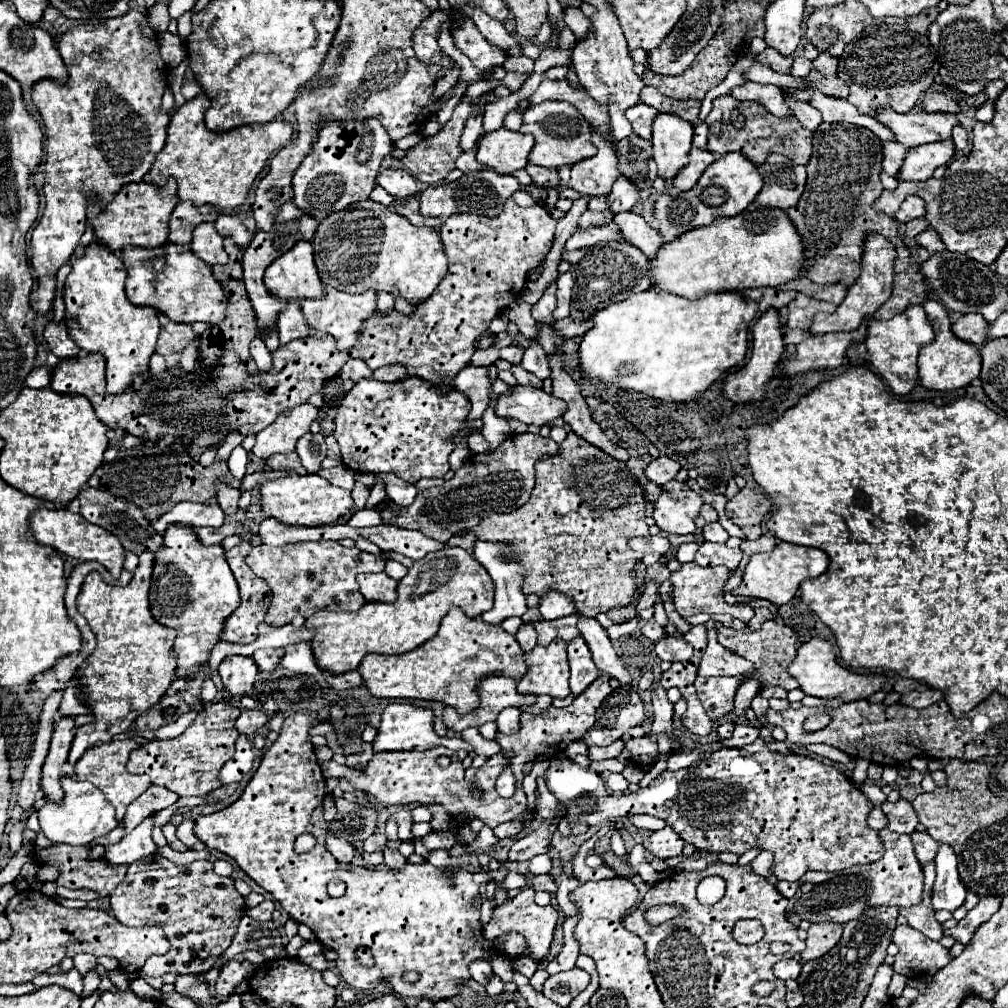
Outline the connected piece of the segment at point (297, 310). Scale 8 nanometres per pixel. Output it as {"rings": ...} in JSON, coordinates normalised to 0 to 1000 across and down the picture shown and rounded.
{"rings":[[[288,299],[284,307],[280,307],[280,313],[276,313],[276,328],[278,340],[288,340],[292,336],[308,332],[308,322],[300,313],[298,299]]]}

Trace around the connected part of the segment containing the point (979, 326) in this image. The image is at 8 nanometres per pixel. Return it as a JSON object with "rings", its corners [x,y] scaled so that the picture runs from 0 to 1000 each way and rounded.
{"rings":[[[960,311],[960,313],[952,313],[946,320],[944,320],[944,330],[964,342],[974,342],[978,338],[978,330],[980,330],[980,318],[974,316],[974,313],[970,311]]]}

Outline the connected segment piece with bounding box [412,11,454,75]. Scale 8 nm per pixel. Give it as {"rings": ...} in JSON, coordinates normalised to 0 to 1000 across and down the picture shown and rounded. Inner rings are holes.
{"rings":[[[433,11],[429,13],[419,25],[417,29],[411,31],[411,51],[415,55],[415,59],[419,63],[435,63],[438,68],[440,68],[440,74],[444,74],[450,66],[450,61],[440,55],[435,47],[435,29],[438,25],[438,21],[442,19],[444,15],[440,11]]]}

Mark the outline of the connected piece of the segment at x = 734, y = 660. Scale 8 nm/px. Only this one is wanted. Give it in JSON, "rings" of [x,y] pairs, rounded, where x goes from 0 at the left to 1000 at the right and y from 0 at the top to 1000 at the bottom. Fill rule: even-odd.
{"rings":[[[710,624],[702,626],[702,644],[696,650],[692,670],[740,670],[746,660],[712,638]]]}

